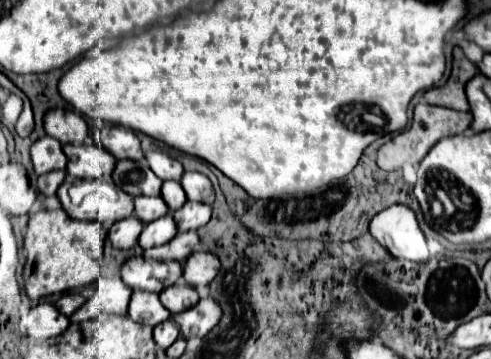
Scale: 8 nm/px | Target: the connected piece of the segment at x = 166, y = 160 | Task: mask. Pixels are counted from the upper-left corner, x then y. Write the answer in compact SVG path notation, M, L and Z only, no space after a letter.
M148 151L148 153L144 153L144 157L146 157L150 169L152 169L162 181L166 181L166 179L180 181L184 169L182 169L182 165L180 165L176 159L172 159L172 157L166 155L166 153L160 153L160 151Z

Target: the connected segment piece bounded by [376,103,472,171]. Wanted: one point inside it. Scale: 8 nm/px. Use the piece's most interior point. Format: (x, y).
(430, 124)

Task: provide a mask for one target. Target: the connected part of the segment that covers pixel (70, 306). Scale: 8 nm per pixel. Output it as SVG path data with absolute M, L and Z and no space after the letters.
M66 293L54 305L56 305L56 309L60 309L60 313L70 317L82 303L84 303L84 297L80 293Z

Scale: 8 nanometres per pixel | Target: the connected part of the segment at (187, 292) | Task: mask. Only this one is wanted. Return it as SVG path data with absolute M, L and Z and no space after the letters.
M176 283L160 293L160 301L170 313L180 313L198 303L198 293L186 283Z

